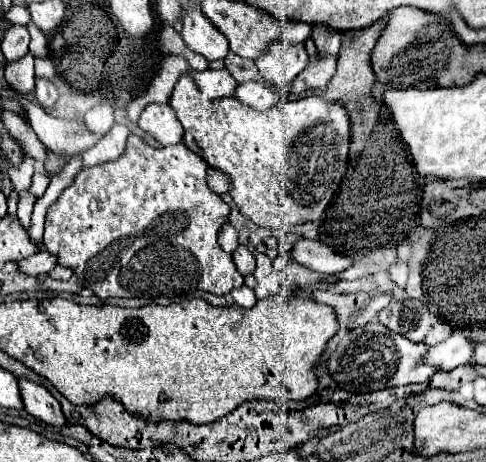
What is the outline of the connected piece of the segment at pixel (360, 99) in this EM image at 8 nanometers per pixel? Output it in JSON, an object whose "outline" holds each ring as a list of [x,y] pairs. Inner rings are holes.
{"outline":[[[381,19],[379,23],[367,27],[367,29],[359,29],[359,31],[347,31],[341,33],[341,53],[339,53],[339,61],[337,61],[337,71],[333,75],[333,79],[329,81],[323,99],[331,101],[331,103],[341,103],[351,119],[351,147],[349,147],[349,155],[359,155],[359,151],[363,151],[363,147],[367,147],[367,139],[371,135],[371,127],[375,127],[375,119],[379,119],[379,103],[371,97],[371,87],[375,83],[375,75],[371,69],[371,49],[375,47],[377,37],[381,35],[381,29],[385,27],[387,19]]]}

